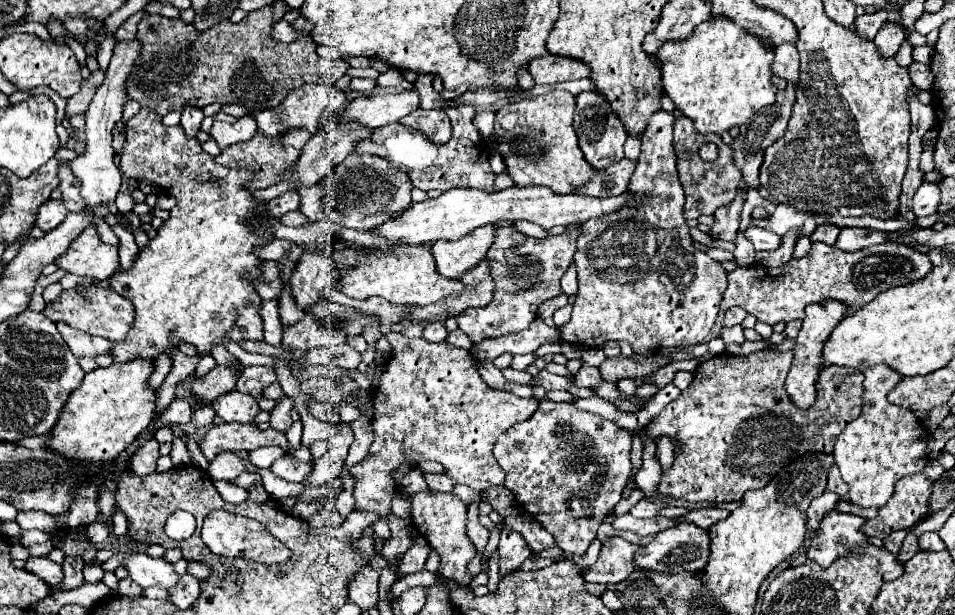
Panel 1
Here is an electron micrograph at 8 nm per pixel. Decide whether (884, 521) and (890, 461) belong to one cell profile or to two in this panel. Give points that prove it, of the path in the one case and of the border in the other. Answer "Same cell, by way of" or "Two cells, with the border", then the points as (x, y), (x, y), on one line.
Two cells, with the border (879, 508), (887, 504), (899, 480), (913, 474), (923, 473)

